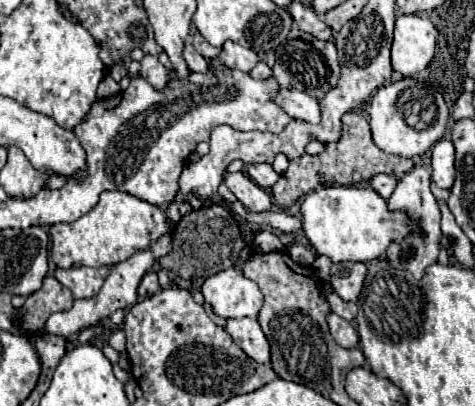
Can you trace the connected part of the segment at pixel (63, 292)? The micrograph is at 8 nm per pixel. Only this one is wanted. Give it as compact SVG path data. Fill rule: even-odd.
M46 276L42 288L30 294L24 306L20 308L18 324L26 332L42 334L48 316L54 312L70 310L72 302L74 302L72 292L66 286L62 286L54 276Z

